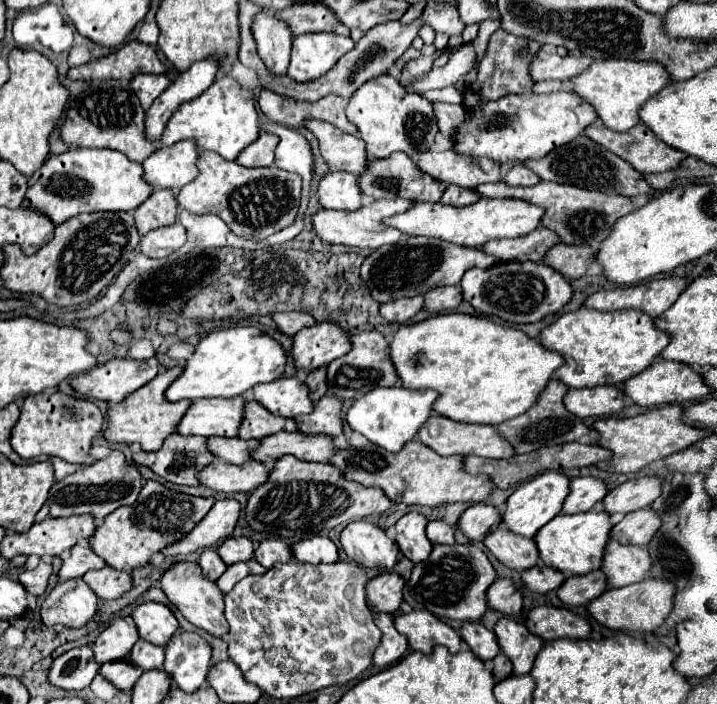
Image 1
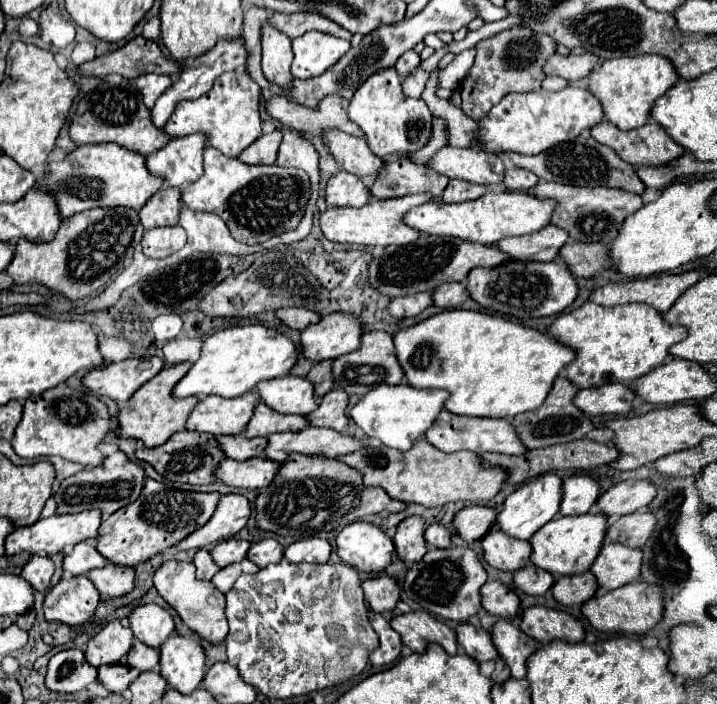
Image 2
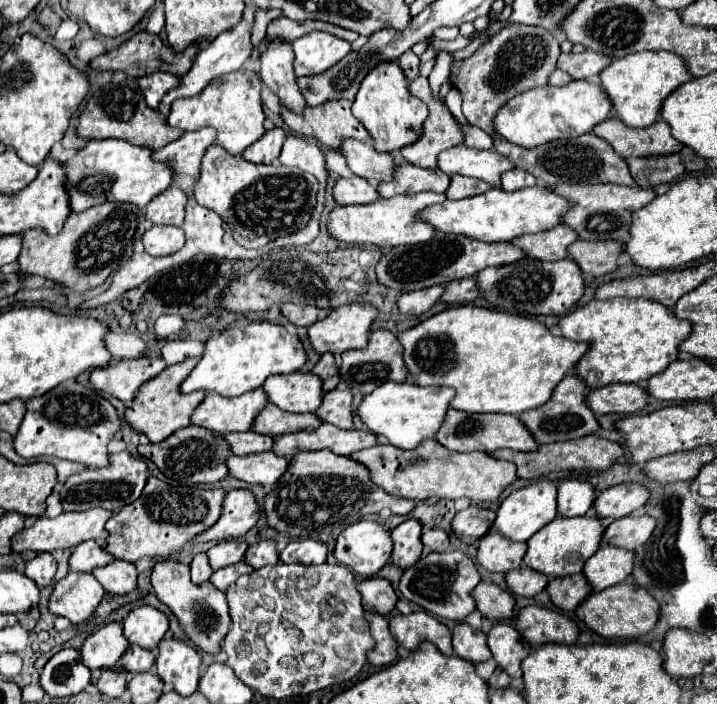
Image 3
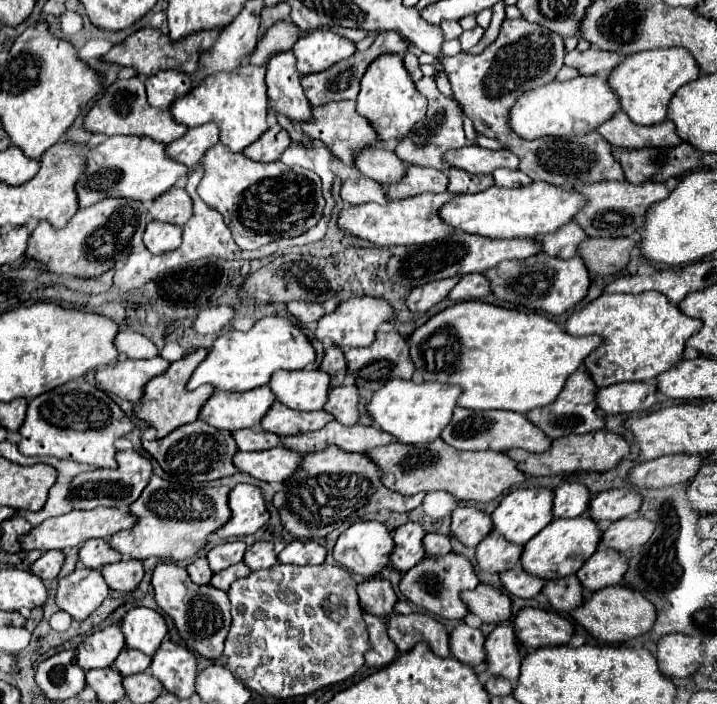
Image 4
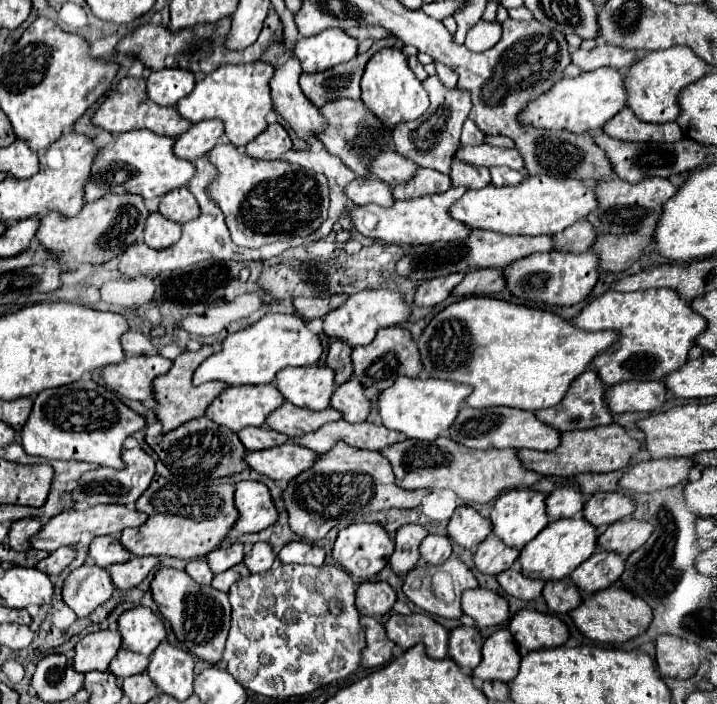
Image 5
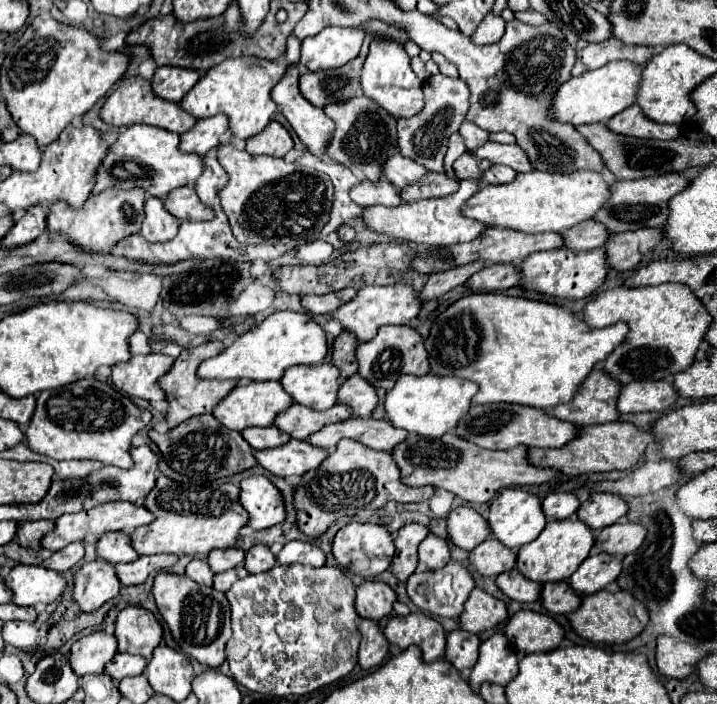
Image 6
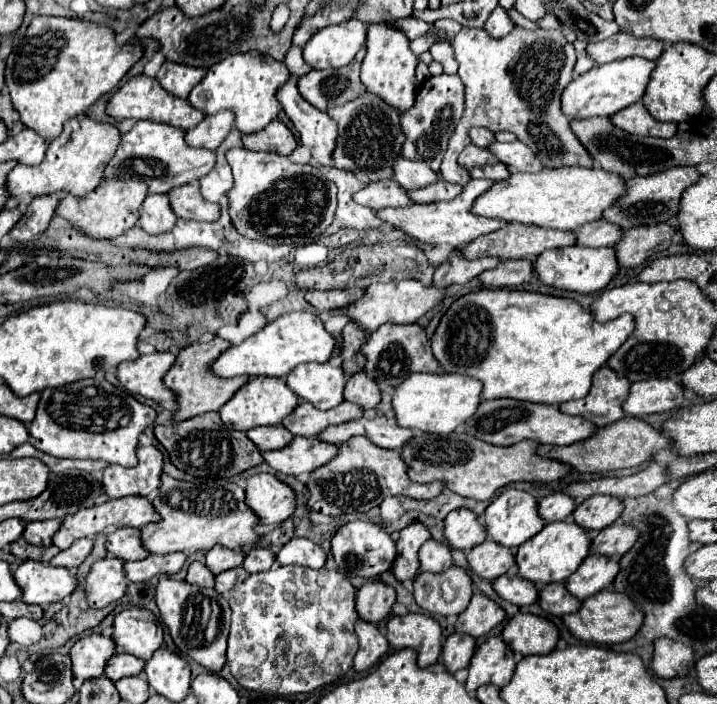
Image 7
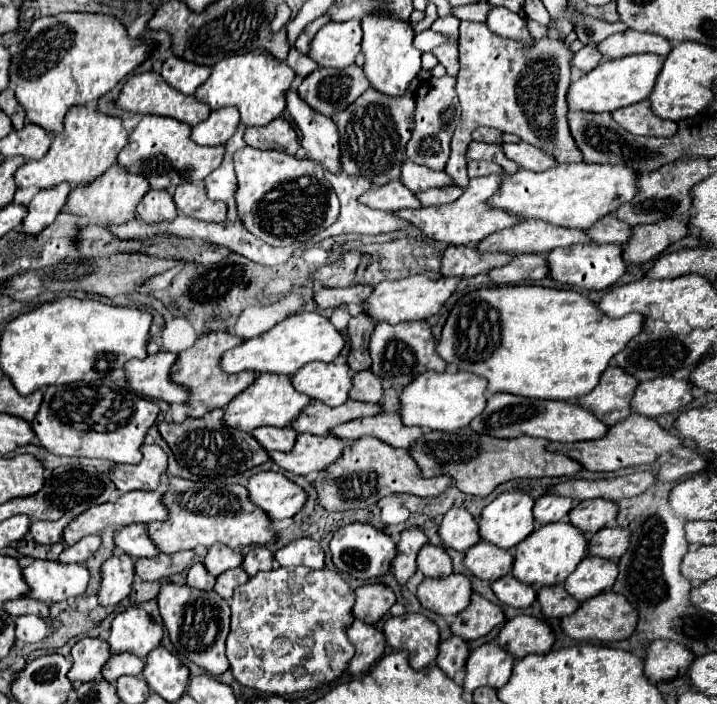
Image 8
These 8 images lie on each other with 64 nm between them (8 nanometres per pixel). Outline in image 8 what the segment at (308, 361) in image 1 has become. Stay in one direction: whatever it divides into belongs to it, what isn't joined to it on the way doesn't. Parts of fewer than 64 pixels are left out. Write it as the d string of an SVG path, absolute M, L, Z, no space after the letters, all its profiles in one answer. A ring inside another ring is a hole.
M416 274L416 276L402 278L402 280L392 280L392 282L380 282L380 284L374 286L372 296L364 302L364 310L374 320L378 320L378 322L382 320L382 322L388 322L388 324L398 324L398 322L404 322L404 320L430 318L430 316L440 312L440 308L456 292L460 282L462 282L462 278L432 280L424 274Z

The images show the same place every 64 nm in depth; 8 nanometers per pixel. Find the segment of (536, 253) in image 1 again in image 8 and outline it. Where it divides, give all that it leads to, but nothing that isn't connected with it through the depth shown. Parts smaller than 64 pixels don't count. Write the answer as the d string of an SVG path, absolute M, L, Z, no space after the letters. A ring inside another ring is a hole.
M608 214L588 230L588 236L596 244L622 244L628 242L628 234L632 234L632 226L620 222L614 214Z

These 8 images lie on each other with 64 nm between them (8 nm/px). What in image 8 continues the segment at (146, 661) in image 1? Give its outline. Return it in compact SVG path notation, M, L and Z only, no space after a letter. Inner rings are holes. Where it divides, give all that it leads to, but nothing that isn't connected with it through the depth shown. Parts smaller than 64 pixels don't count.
M116 654L116 656L110 656L108 662L104 664L102 668L102 678L110 684L114 684L120 676L124 674L140 674L142 672L142 660L134 654Z

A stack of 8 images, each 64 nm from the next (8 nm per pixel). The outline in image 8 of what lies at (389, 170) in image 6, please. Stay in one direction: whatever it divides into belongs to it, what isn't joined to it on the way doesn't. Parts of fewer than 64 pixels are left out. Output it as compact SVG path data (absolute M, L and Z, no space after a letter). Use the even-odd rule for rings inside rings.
M406 160L402 164L402 178L400 178L410 190L414 192L424 192L430 188L444 188L444 186L454 186L452 176L446 172L434 172L428 170L426 166L414 164L412 160Z

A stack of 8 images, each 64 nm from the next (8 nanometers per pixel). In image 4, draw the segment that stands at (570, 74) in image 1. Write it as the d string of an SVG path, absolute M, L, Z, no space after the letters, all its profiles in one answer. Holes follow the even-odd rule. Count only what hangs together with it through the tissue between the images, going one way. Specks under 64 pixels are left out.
M590 48L586 52L580 52L580 50L568 52L564 58L564 64L578 68L580 74L598 74L598 72L612 70L612 66L618 66L622 60L624 60L622 54L612 54L606 50Z

